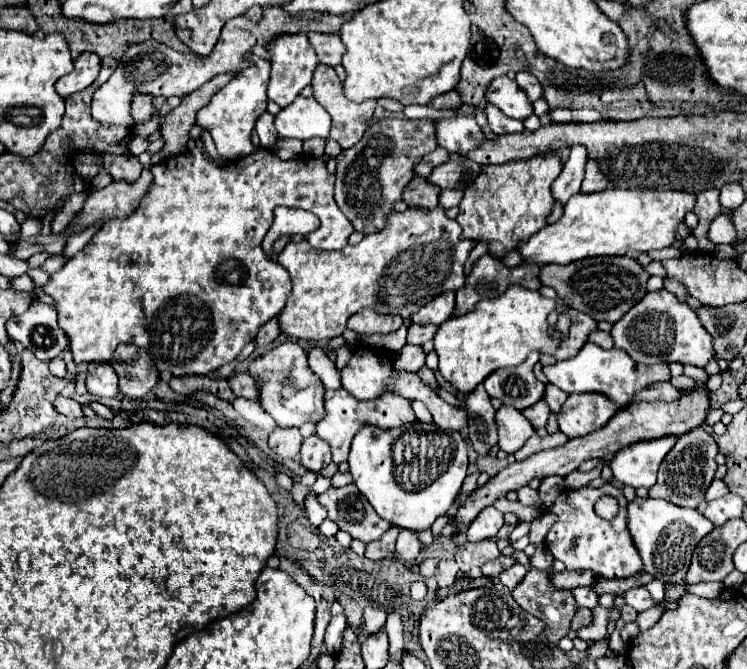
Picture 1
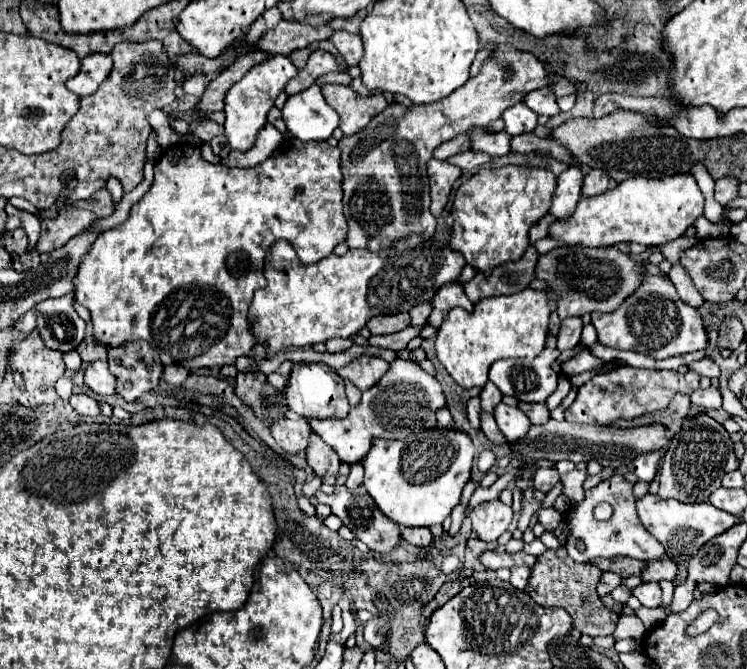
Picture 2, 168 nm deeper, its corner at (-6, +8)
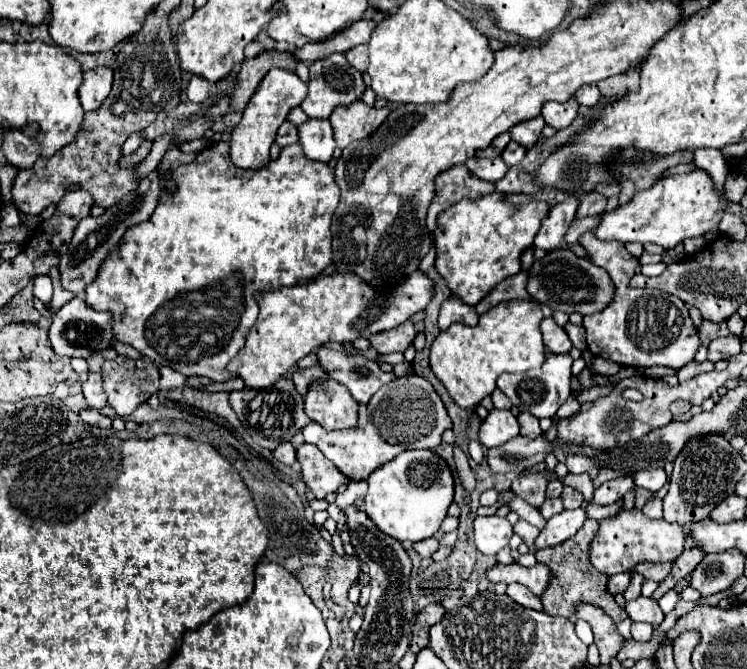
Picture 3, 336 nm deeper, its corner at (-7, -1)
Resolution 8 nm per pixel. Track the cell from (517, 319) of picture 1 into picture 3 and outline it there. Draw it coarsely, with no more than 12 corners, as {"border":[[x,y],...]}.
{"border":[[500,303],[454,323],[432,373],[462,409],[502,373],[544,363],[536,303]]}

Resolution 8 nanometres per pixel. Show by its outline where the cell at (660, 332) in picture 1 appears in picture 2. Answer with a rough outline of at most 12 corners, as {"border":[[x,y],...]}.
{"border":[[667,276],[591,314],[601,344],[655,360],[707,348]]}

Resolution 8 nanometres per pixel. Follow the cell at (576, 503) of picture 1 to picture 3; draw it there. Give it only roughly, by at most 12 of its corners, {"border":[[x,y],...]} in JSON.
{"border":[[638,509],[600,521],[590,561],[606,575],[676,561],[684,525]]}

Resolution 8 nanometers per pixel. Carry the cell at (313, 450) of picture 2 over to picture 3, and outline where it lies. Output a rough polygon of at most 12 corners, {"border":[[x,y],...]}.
{"border":[[302,443],[296,457],[316,499],[348,483],[316,445]]}

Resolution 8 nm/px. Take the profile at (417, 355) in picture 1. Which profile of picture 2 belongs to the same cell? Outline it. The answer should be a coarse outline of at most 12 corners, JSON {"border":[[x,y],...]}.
{"border":[[395,358],[345,418],[309,420],[341,458],[437,424],[441,384]]}

